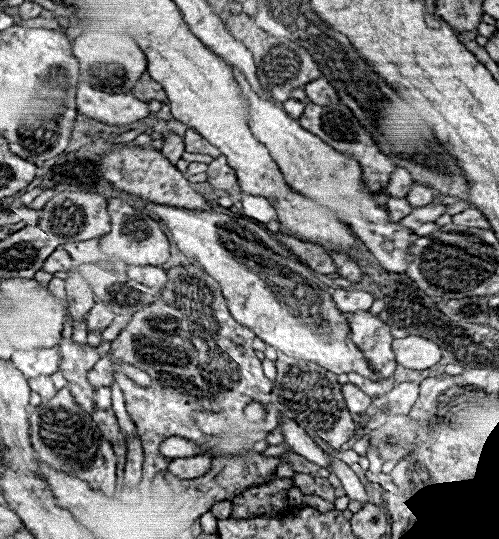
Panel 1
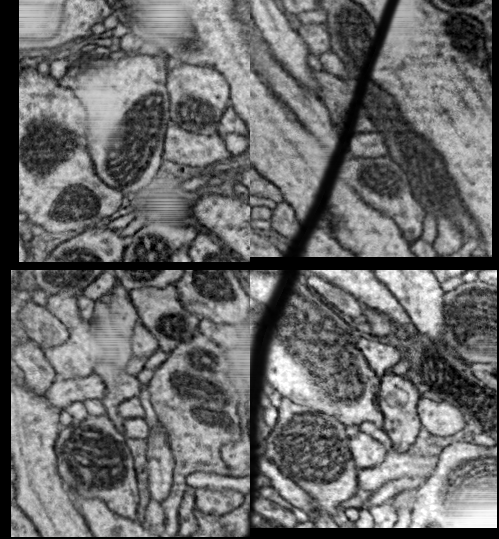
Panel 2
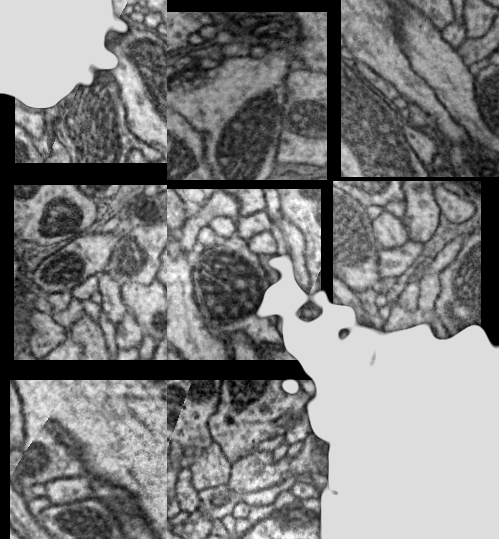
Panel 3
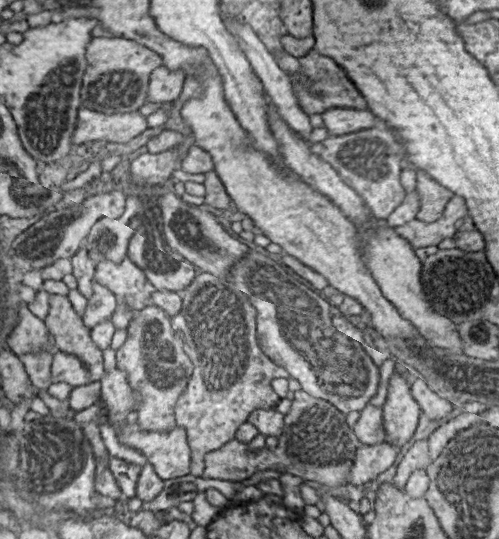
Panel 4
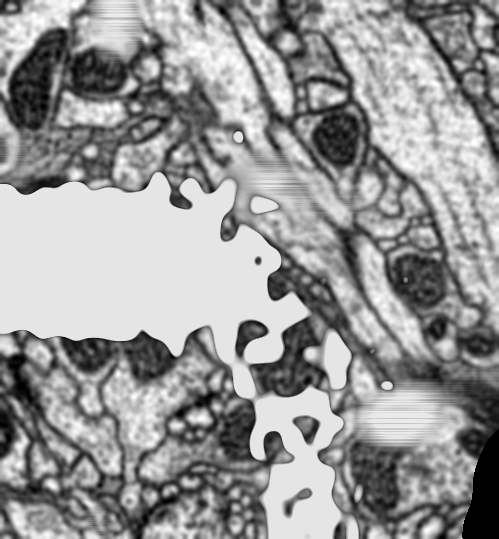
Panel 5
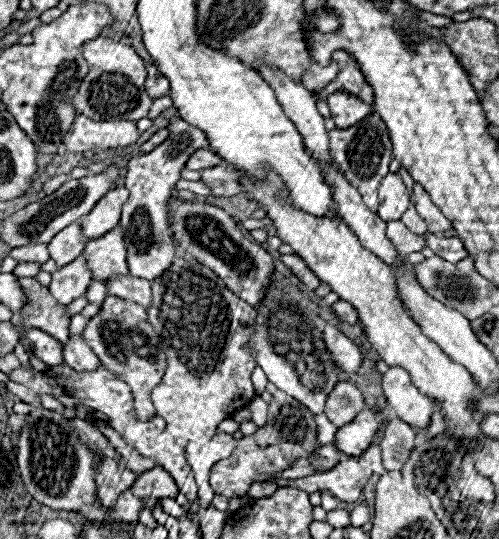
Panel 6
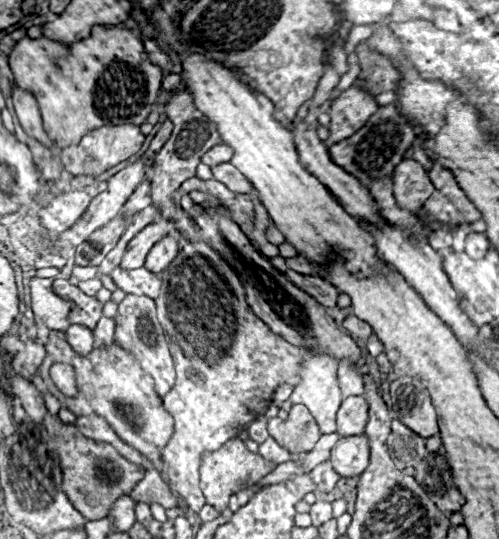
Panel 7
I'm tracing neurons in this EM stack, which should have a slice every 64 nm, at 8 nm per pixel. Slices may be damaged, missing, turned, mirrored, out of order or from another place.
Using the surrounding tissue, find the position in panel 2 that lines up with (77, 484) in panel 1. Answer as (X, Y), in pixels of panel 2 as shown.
(96, 497)

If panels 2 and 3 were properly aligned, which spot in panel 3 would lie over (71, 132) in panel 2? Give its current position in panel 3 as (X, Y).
(178, 146)

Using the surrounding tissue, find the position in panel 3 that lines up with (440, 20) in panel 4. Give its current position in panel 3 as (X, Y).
(159, 388)

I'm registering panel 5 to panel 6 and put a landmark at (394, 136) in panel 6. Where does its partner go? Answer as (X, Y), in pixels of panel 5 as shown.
(374, 120)

